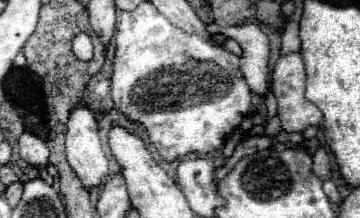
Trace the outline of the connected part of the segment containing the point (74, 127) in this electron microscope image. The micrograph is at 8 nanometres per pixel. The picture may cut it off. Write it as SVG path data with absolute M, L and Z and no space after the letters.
M82 105L70 113L65 131L65 153L68 165L88 191L98 187L108 176L108 159L102 151L94 113Z

